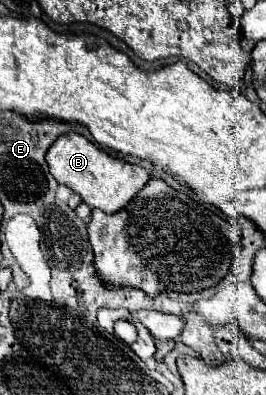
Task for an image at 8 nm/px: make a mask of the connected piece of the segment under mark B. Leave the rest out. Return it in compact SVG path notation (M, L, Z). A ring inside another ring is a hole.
M76 132L58 136L56 142L50 146L50 150L46 152L46 162L50 166L50 174L56 178L58 184L72 188L76 194L80 194L82 202L106 214L122 210L150 180L148 170L144 170L142 166L110 156L108 152L100 150L96 144L92 144L90 140L86 140Z

